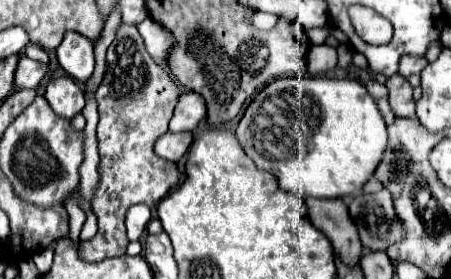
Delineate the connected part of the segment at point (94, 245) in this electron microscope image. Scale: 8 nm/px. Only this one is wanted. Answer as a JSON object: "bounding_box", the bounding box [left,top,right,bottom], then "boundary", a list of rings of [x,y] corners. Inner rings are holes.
{"bounding_box":[80,23,180,261],"boundary":[[[122,23],[114,43],[106,51],[106,73],[96,91],[100,121],[98,121],[98,151],[100,151],[100,181],[92,197],[92,211],[98,217],[98,233],[80,245],[84,261],[102,261],[126,253],[126,211],[136,203],[150,207],[158,205],[166,193],[178,183],[178,167],[154,153],[154,141],[168,131],[174,105],[180,97],[178,87],[168,73],[152,61],[142,45],[136,25]]]}

